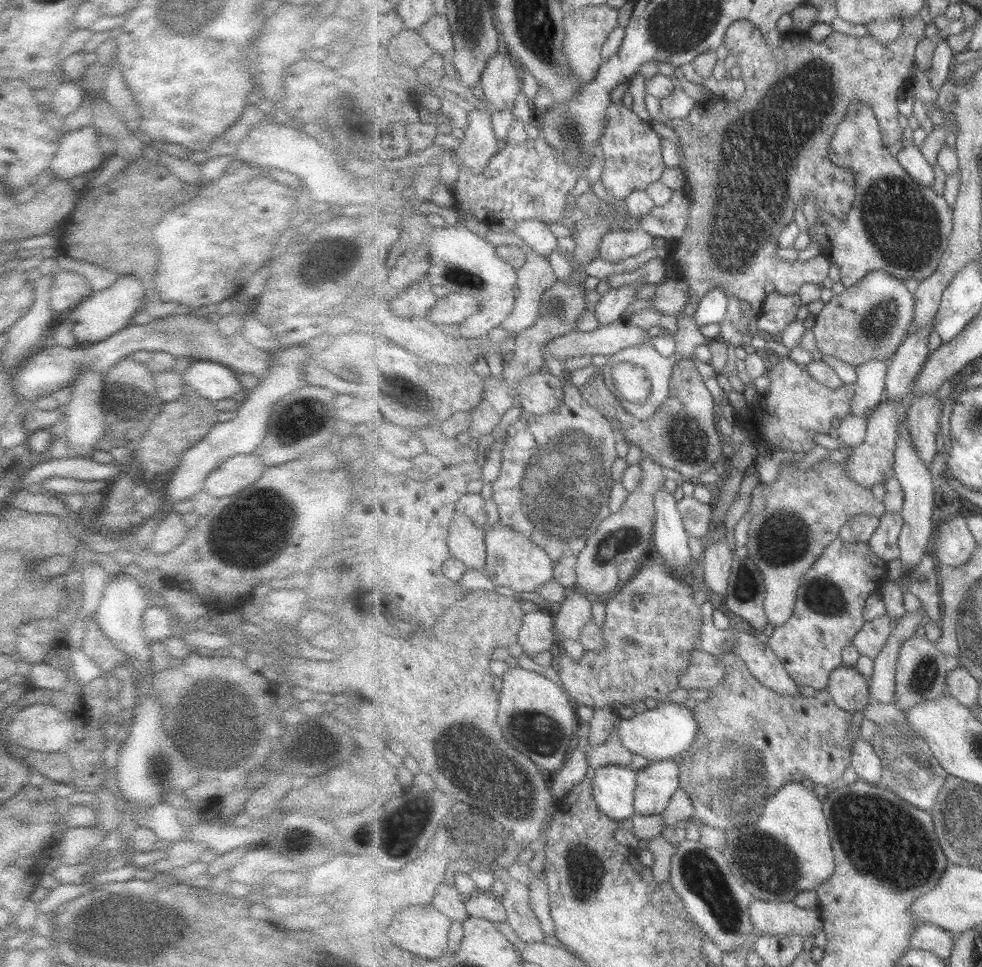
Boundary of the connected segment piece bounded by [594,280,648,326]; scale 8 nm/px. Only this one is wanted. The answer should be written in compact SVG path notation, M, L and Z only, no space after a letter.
M646 280L636 282L635 284L626 284L615 290L611 289L607 294L603 294L595 304L594 316L600 325L608 325L615 321L621 320L625 308L631 306L631 302L635 301L637 290L648 283Z

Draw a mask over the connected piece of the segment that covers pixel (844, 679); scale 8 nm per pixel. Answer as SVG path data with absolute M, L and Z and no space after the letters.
M843 665L834 670L828 685L829 695L843 710L862 712L871 703L871 686L854 667Z

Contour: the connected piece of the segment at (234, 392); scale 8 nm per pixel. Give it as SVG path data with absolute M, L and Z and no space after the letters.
M198 361L184 365L180 371L185 384L211 402L241 396L244 392L238 374L221 363Z

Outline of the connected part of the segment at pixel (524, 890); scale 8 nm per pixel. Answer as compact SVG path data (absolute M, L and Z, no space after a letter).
M503 862L495 864L488 870L499 880L505 882L506 893L502 896L501 902L505 905L510 927L516 932L518 938L523 942L538 943L545 940L545 933L541 930L541 924L531 904L529 904L529 887L531 884L523 884L509 877Z

